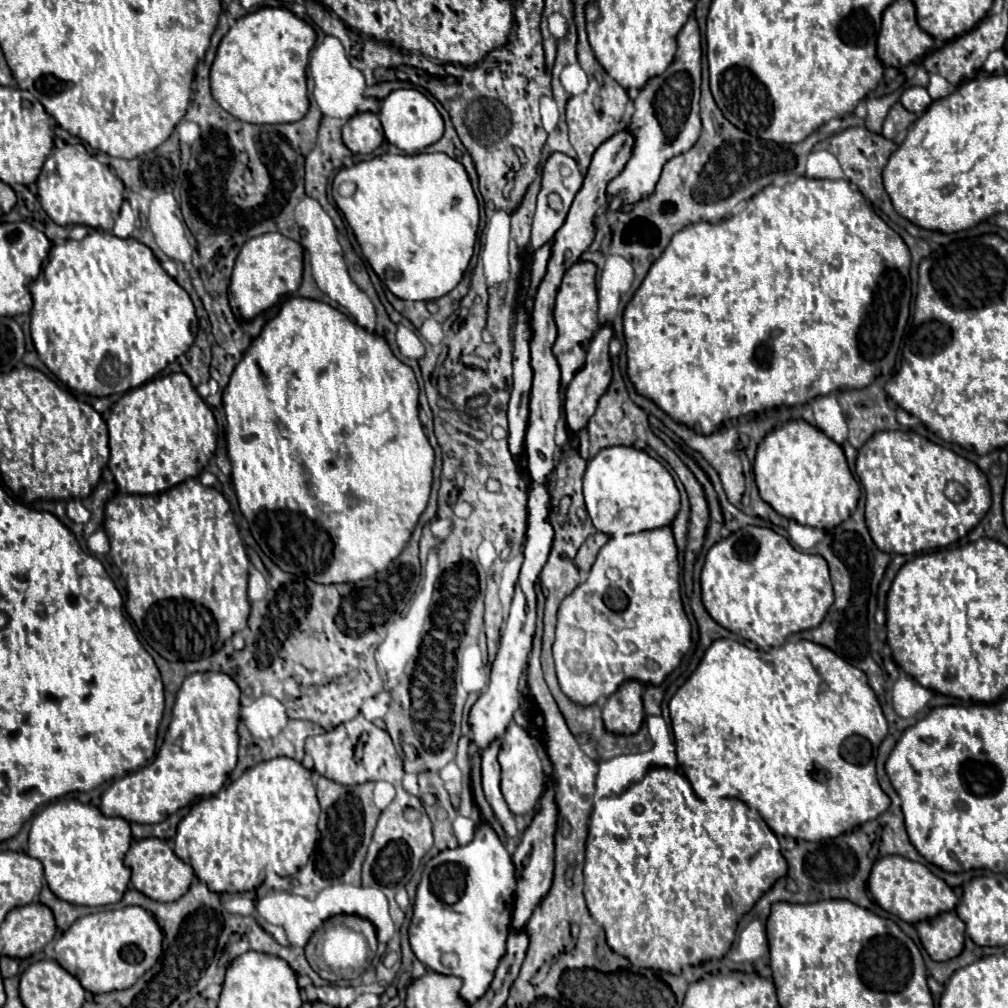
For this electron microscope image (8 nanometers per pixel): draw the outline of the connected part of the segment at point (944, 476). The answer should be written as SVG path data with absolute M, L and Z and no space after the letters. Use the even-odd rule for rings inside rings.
M882 431L872 435L872 439L868 439L862 445L862 449L858 449L856 475L860 477L860 483L864 485L866 491L864 516L868 531L876 547L880 547L880 551L888 555L896 555L896 553L910 555L910 553L946 547L962 539L970 529L974 529L992 503L988 479L972 461L924 439L918 433ZM950 481L962 483L968 489L968 497L962 503L944 503L944 487Z

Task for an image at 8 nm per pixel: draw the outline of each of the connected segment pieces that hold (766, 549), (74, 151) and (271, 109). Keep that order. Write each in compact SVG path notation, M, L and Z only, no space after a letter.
M744 527L718 541L706 555L700 583L702 603L712 619L766 649L792 633L818 627L834 603L824 559L794 549L788 539L766 527Z
M64 145L62 149L54 149L42 167L38 199L56 225L88 225L110 231L124 201L124 183L106 165L98 163L84 145Z
M260 7L244 17L240 17L230 31L222 37L216 59L210 69L210 89L212 97L230 115L240 121L256 125L292 123L308 113L308 89L306 89L306 65L310 49L316 43L316 33L312 25L296 17L284 7Z

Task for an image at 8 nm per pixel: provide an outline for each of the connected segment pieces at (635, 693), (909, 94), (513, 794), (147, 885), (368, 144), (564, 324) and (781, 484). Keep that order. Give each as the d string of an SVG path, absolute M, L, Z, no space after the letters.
M626 681L614 695L604 701L602 707L604 729L612 735L634 735L644 723L642 709L642 685L638 681Z
M910 87L910 89L906 89L906 91L902 93L900 103L902 103L908 111L912 111L912 113L916 113L916 115L920 117L920 115L924 115L924 111L930 107L932 99L930 99L930 95L928 95L928 91L926 91L924 87Z
M510 723L508 731L502 737L502 749L498 753L498 761L502 765L502 793L510 811L514 815L530 813L542 795L542 783L544 783L544 765L536 741L520 725Z
M162 839L134 841L124 857L124 865L132 871L132 879L130 879L132 887L160 903L170 903L170 901L180 899L184 895L184 891L188 891L188 887L194 879L192 867L188 867L188 863L184 863L180 857L176 857L172 847Z
M374 113L354 115L344 125L342 139L352 153L364 153L364 155L372 153L384 141L384 131L382 131L378 115Z
M578 261L574 263L558 289L556 295L556 307L554 307L554 321L558 327L558 337L552 347L554 357L558 359L560 365L561 386L566 387L574 373L584 365L586 359L586 349L596 333L598 325L598 293L596 293L596 265L590 261Z
M788 421L762 439L756 451L754 477L760 497L776 513L818 529L840 525L856 511L860 499L860 485L848 469L843 448L806 421Z

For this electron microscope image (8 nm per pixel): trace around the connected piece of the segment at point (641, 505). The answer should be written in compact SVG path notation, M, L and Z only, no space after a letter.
M634 447L602 449L588 463L582 481L586 511L596 531L610 535L610 538L618 539L624 535L672 525L680 509L680 493L672 475L662 463Z

